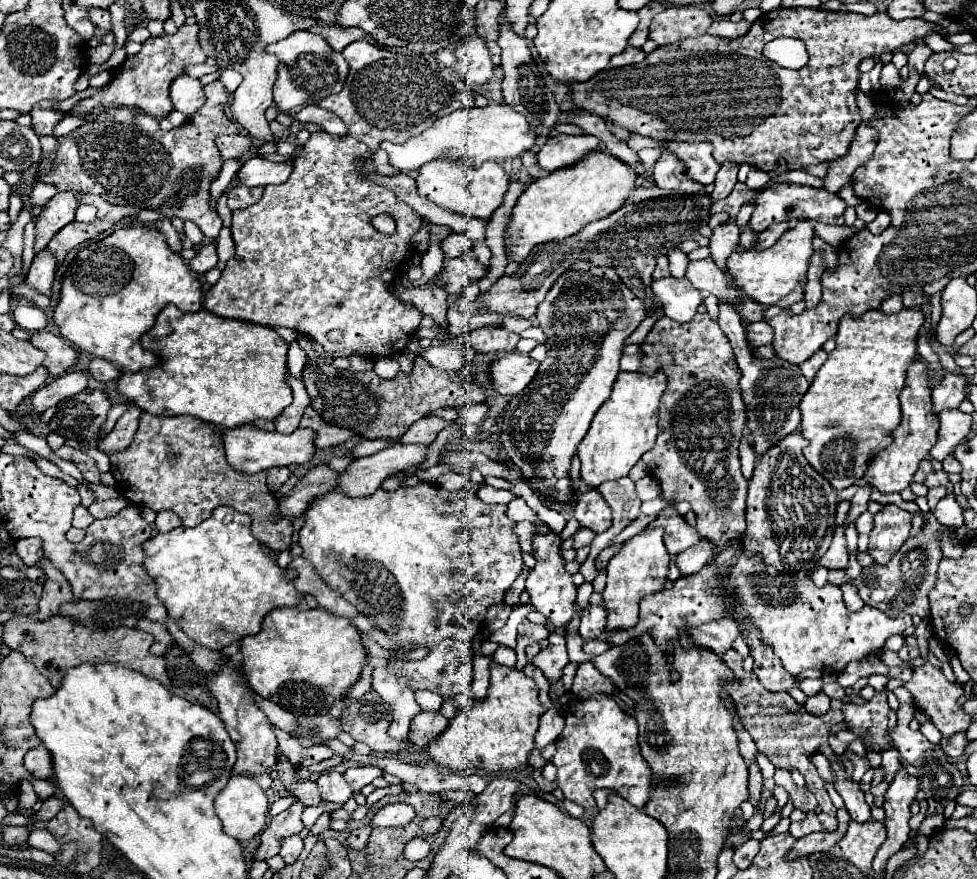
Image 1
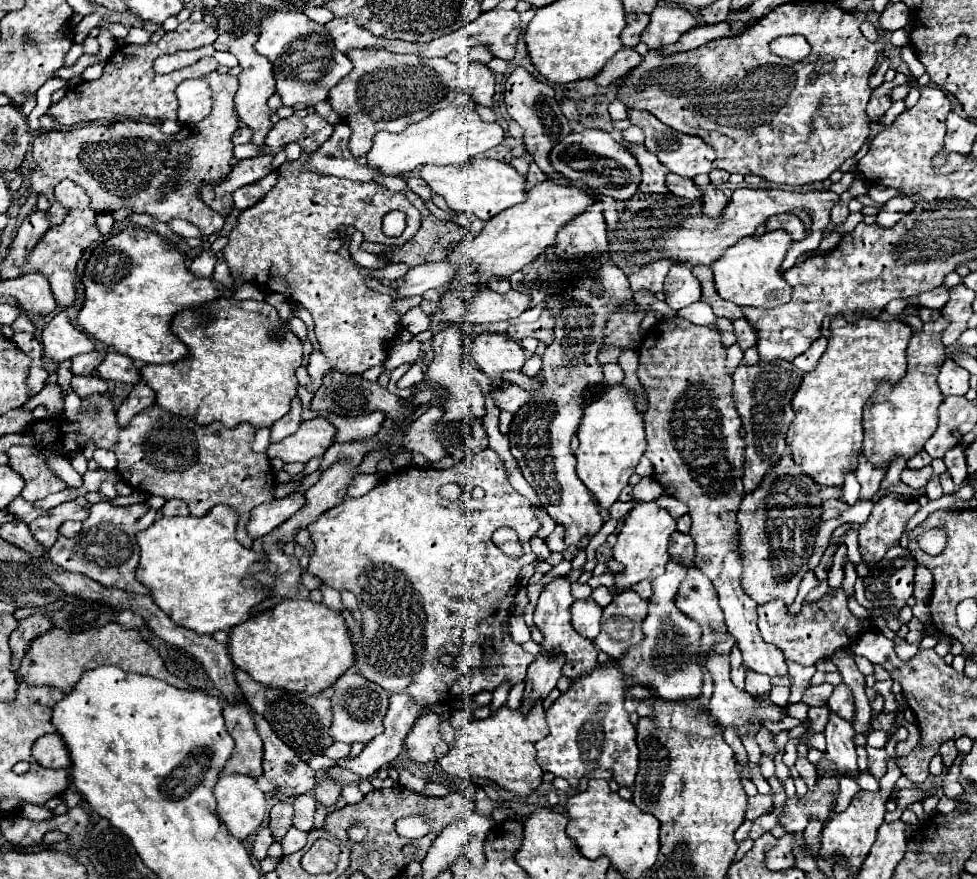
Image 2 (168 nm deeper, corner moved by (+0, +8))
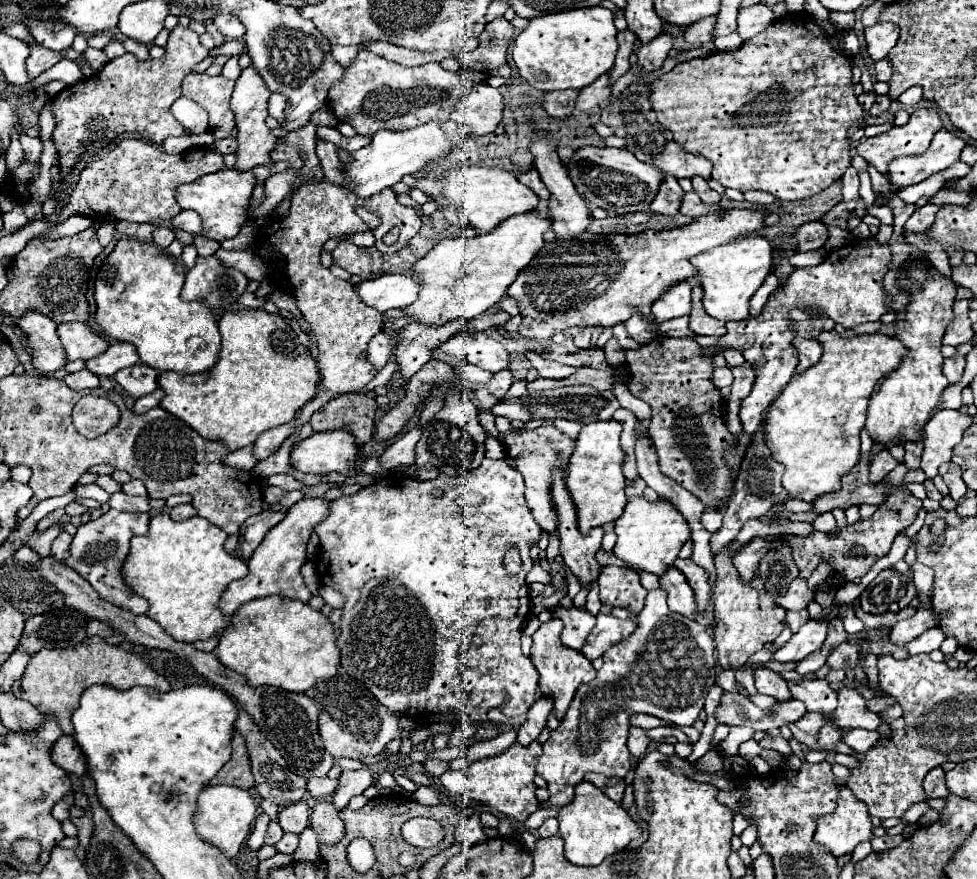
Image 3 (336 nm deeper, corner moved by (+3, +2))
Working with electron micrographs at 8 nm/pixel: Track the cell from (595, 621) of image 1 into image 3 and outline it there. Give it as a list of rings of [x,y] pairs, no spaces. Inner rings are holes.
[[[555,607],[553,613],[557,617],[563,619],[565,627],[563,627],[563,633],[561,633],[561,641],[571,647],[571,649],[581,649],[583,643],[587,641],[591,629],[595,627],[595,615],[591,615],[587,609],[583,607],[571,607],[571,609],[565,609],[565,607]]]

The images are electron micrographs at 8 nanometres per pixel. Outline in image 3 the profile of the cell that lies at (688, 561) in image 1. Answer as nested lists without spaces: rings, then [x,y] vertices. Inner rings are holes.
[[[661,587],[647,593],[645,607],[635,621],[637,631],[603,655],[605,663],[597,671],[597,677],[577,689],[559,727],[551,731],[551,737],[543,745],[537,775],[547,781],[551,793],[547,805],[571,803],[575,785],[589,771],[625,779],[631,771],[627,731],[633,713],[649,713],[683,727],[693,725],[703,709],[705,697],[717,679],[715,643],[707,627],[671,613],[667,593]]]

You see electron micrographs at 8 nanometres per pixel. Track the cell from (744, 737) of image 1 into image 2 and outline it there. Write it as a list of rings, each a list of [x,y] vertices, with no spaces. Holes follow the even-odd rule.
[[[696,567],[688,569],[688,575],[684,583],[680,583],[678,595],[676,595],[676,607],[686,613],[690,619],[698,621],[702,625],[702,651],[708,653],[708,649],[718,641],[726,637],[726,623],[724,613],[718,605],[716,591],[712,583],[708,581],[702,571],[696,571]]]

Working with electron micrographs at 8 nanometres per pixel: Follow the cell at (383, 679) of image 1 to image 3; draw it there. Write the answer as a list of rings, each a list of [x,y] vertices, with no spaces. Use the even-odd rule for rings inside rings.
[[[363,765],[357,771],[343,771],[337,793],[331,799],[333,805],[337,809],[343,809],[353,795],[363,793],[371,783],[373,783],[373,767],[369,767],[369,765]]]

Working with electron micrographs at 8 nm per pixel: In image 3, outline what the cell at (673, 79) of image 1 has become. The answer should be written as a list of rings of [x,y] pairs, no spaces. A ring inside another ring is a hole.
[[[807,11],[803,13],[787,13],[781,19],[775,19],[765,31],[757,33],[755,37],[751,37],[749,41],[745,41],[739,49],[735,51],[713,51],[707,57],[699,57],[699,59],[691,59],[691,61],[683,61],[677,63],[669,73],[665,73],[661,79],[653,81],[647,89],[649,101],[653,105],[653,111],[657,115],[657,121],[673,131],[675,141],[687,149],[693,155],[703,155],[713,163],[713,179],[719,181],[725,187],[733,187],[737,191],[749,191],[749,189],[761,189],[767,193],[777,195],[777,199],[785,199],[785,201],[795,201],[795,199],[803,199],[803,197],[811,197],[815,193],[821,193],[823,189],[827,189],[837,177],[841,177],[845,173],[845,169],[851,165],[851,155],[849,155],[849,141],[847,141],[847,131],[849,127],[857,125],[867,125],[865,123],[865,109],[859,105],[857,95],[853,91],[853,65],[851,65],[851,57],[843,51],[837,49],[833,45],[833,35],[829,35]]]

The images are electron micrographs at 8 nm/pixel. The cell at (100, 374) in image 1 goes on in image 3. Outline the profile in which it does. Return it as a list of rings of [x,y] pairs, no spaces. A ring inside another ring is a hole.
[[[135,363],[127,369],[121,369],[113,375],[113,379],[135,399],[153,393],[157,389],[157,375],[159,371],[153,367],[147,367],[143,363]]]

